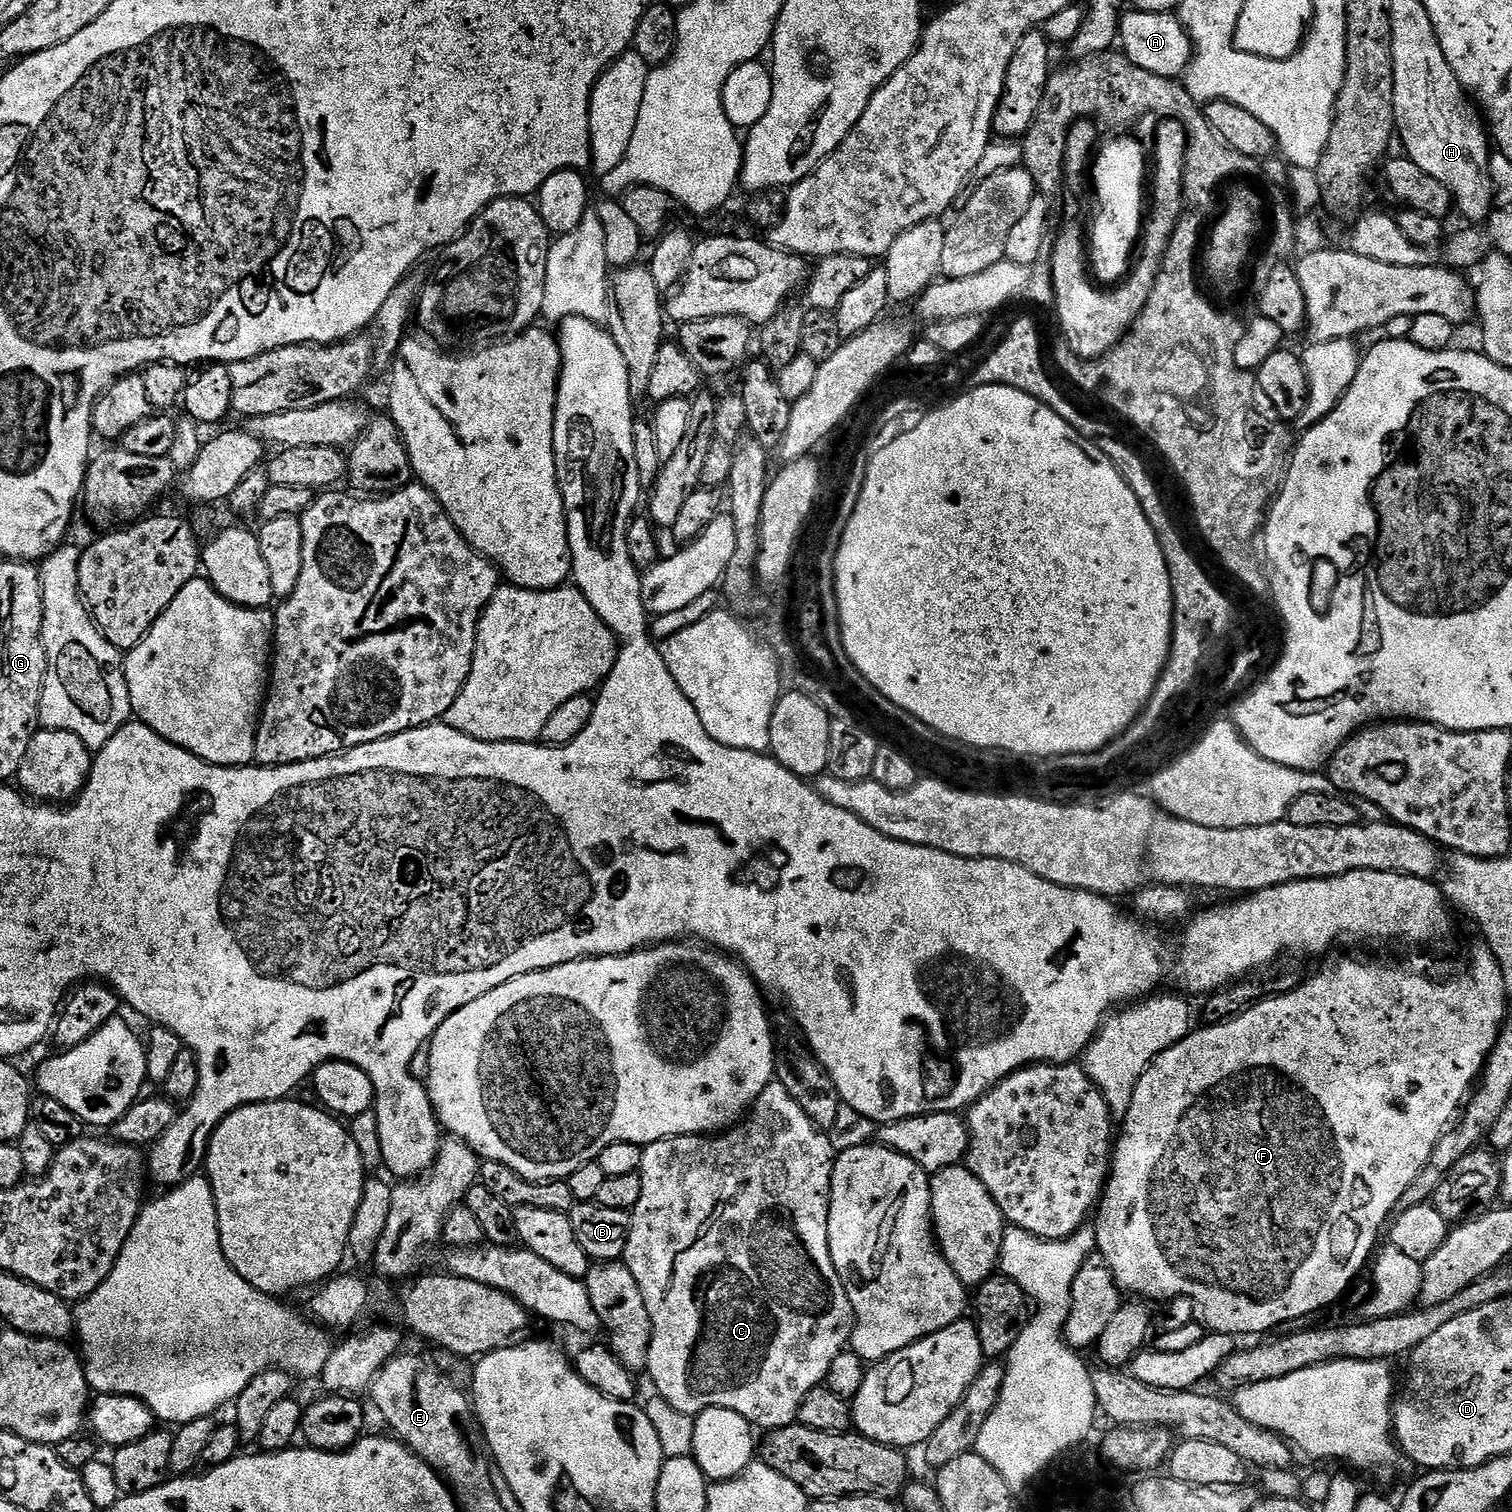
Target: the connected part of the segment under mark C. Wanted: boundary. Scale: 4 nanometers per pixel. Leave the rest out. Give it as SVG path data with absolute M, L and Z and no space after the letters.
M773 1082L758 1094L747 1115L723 1134L671 1136L644 1148L639 1170L642 1198L638 1198L638 1206L631 1210L632 1225L622 1259L630 1274L634 1274L634 1282L638 1282L642 1298L646 1298L646 1310L650 1310L652 1341L647 1375L652 1375L655 1391L674 1410L695 1417L710 1407L725 1407L740 1414L757 1429L785 1428L797 1423L796 1415L798 1406L802 1406L802 1398L827 1381L834 1358L849 1347L852 1331L856 1329L856 1315L842 1286L842 1278L838 1278L838 1270L834 1270L828 1245L828 1203L832 1197L834 1163L832 1140L828 1136L831 1135L827 1131L816 1128L814 1122L806 1118L806 1110L790 1098L790 1090L786 1090L786 1086Z

